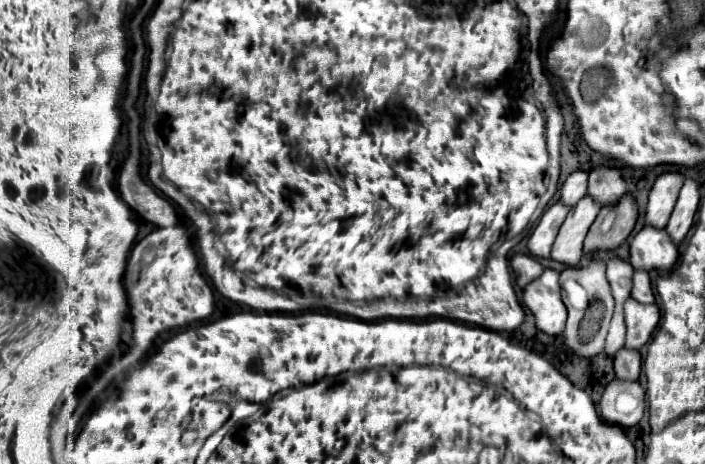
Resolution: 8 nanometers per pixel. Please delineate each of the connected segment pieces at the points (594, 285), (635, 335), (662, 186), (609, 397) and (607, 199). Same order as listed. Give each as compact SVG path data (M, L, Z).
M592 261L586 269L568 267L568 269L564 269L560 273L562 281L568 281L568 279L576 281L580 287L586 289L586 293L590 297L588 307L582 309L582 311L576 311L576 309L568 307L568 321L566 321L566 329L564 329L564 343L578 357L590 359L590 357L598 355L604 349L604 341L606 341L606 335L608 335L608 325L610 325L610 319L612 319L612 309L614 309L614 299L610 295L610 287L608 287L604 271L606 271L604 263Z
M628 299L624 303L624 319L626 319L626 343L624 349L642 349L652 331L656 329L660 321L660 311L658 307L652 305L642 305L636 303L634 299Z
M664 173L656 179L650 195L648 195L648 203L646 203L646 211L644 211L644 225L648 227L664 227L672 207L678 199L680 187L682 187L682 175L680 173Z
M614 379L600 399L600 415L624 429L638 425L644 415L644 389L640 383Z
M596 167L590 173L588 179L588 197L598 203L600 207L606 207L608 203L616 203L626 191L626 185L622 181L622 171L616 167Z

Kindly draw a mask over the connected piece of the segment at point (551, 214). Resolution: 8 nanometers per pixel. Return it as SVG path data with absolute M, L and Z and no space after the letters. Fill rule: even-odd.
M554 203L550 209L546 209L536 223L530 239L528 239L528 253L534 259L548 259L552 243L556 239L556 231L560 229L560 223L568 215L570 207L564 207L562 203Z

